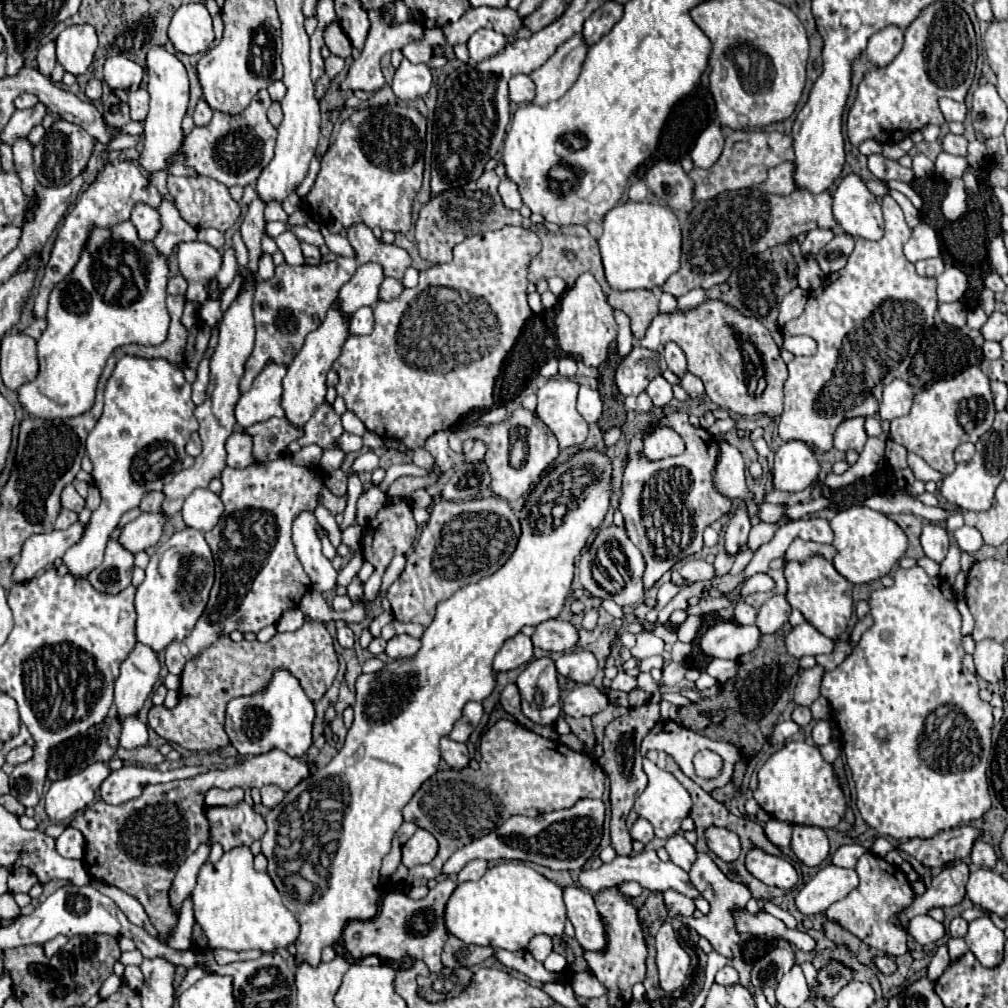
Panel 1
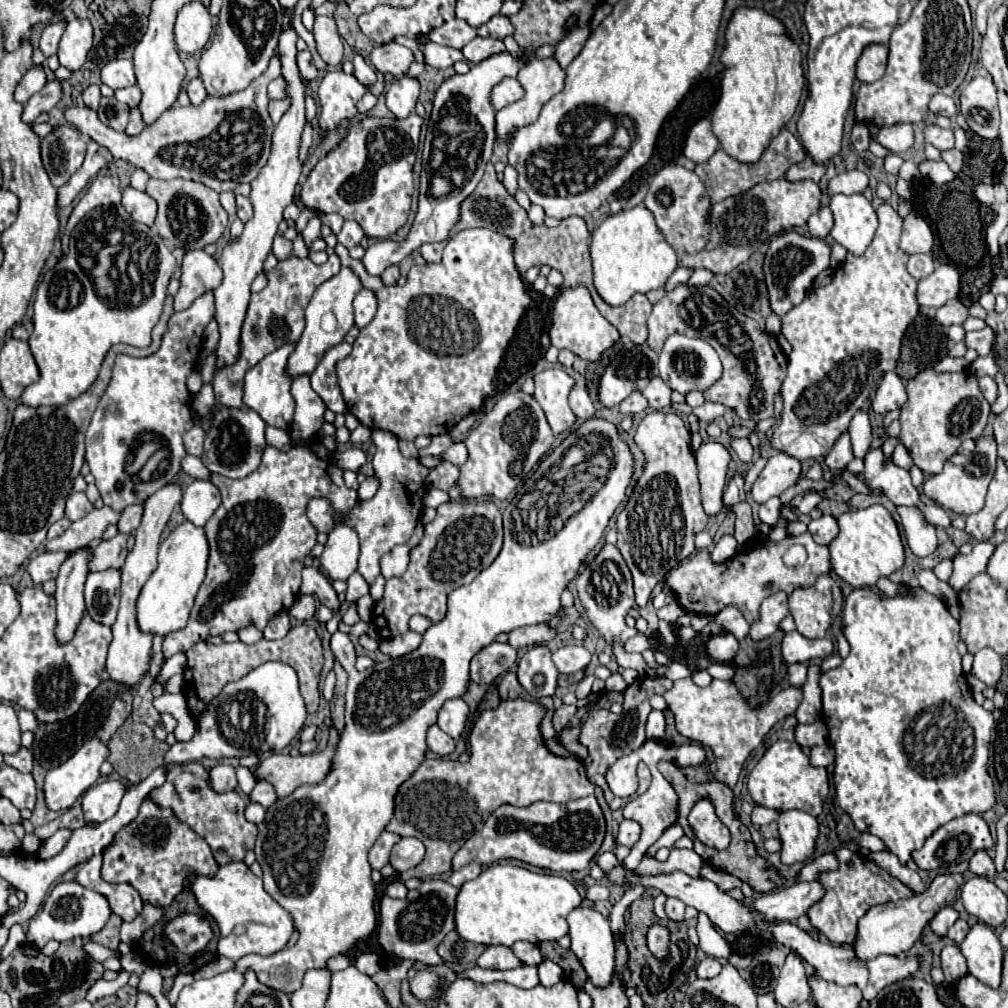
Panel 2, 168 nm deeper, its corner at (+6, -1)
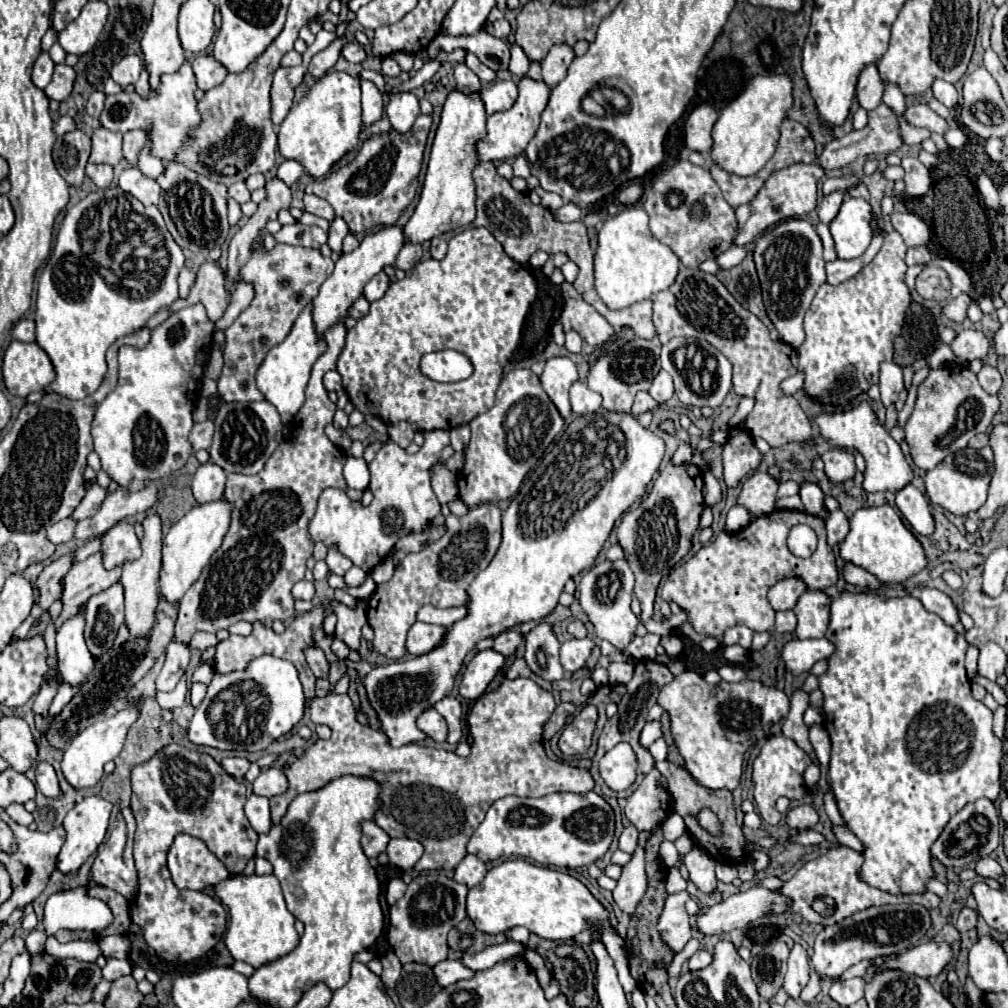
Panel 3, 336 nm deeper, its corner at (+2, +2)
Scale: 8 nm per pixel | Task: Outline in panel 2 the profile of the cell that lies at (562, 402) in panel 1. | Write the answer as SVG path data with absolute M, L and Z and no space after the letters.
M546 369L538 373L534 381L536 381L534 399L544 409L554 435L560 435L566 429L572 429L576 415L568 405L568 393L574 385L574 379L562 369Z

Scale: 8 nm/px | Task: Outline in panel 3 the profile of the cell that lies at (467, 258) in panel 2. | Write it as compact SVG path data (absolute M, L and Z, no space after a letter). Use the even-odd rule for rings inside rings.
M468 228L450 240L446 258L418 262L410 276L392 282L384 298L372 302L370 312L356 320L356 324L348 330L346 346L336 368L342 376L344 390L360 412L378 414L386 424L406 420L416 432L436 428L452 430L468 424L472 418L492 408L494 390L500 384L504 366L520 342L520 332L536 294L534 276L512 260L486 228ZM448 348L464 352L472 360L474 374L468 380L438 384L420 372L420 358L426 352Z

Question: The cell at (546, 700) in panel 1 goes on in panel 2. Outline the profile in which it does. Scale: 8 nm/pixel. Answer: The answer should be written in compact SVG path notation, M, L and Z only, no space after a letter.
M544 645L528 649L518 663L518 681L532 699L552 697L556 691L556 679L558 671Z

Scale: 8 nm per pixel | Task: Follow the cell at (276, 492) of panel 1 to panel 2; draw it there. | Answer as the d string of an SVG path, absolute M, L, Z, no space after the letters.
M308 377L292 381L292 397L296 401L296 413L292 421L294 447L290 451L266 447L260 467L244 479L228 479L220 475L210 477L222 493L222 503L204 527L210 545L206 579L196 595L188 625L182 631L164 637L164 659L188 651L194 643L226 631L240 631L248 625L262 631L276 613L288 611L300 591L304 559L316 545L318 537L318 531L306 517L308 501L314 497L326 497L338 519L348 515L358 501L358 493L344 485L342 469L338 469L334 461L318 459L308 447L304 447L304 443L318 435L326 411L324 401L310 387Z

